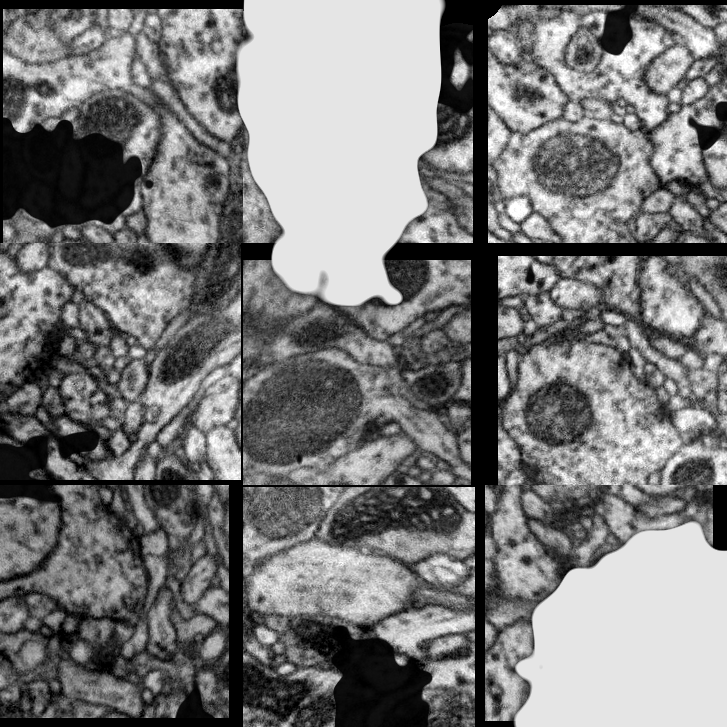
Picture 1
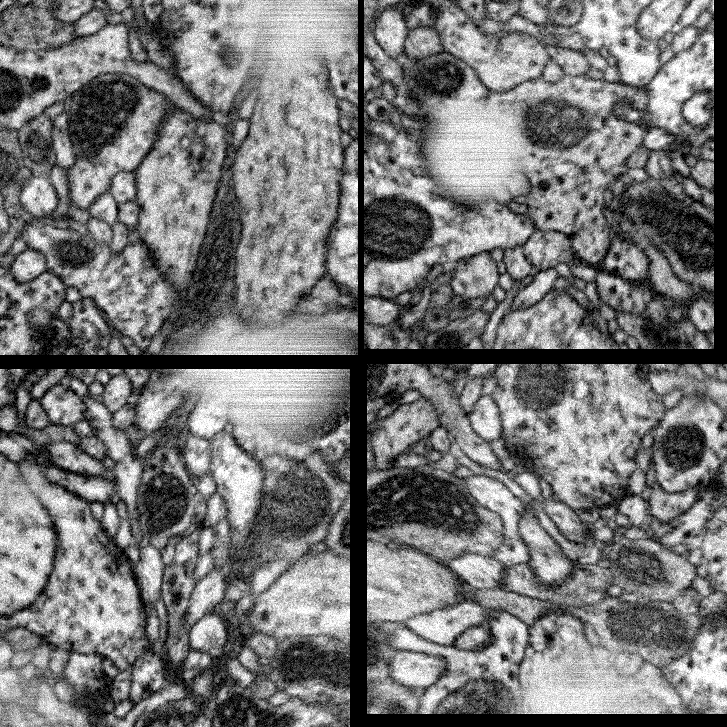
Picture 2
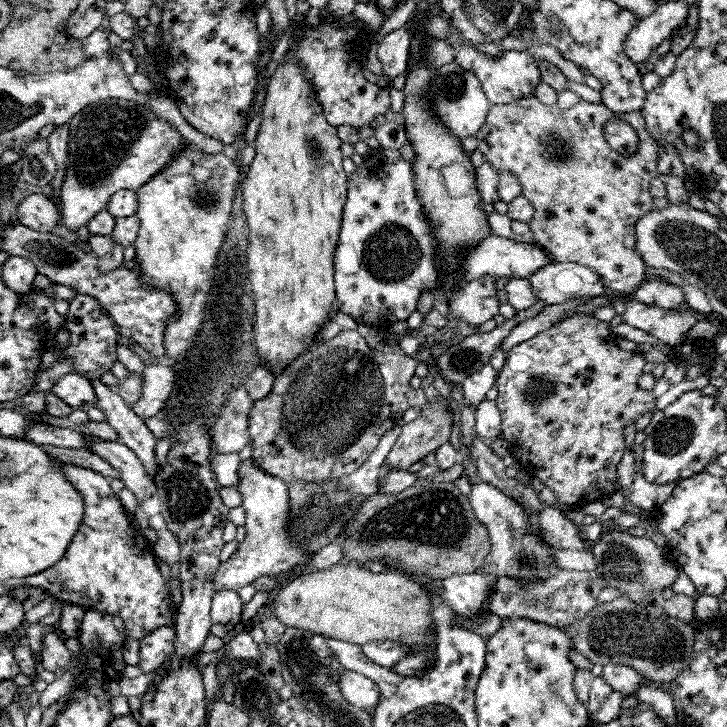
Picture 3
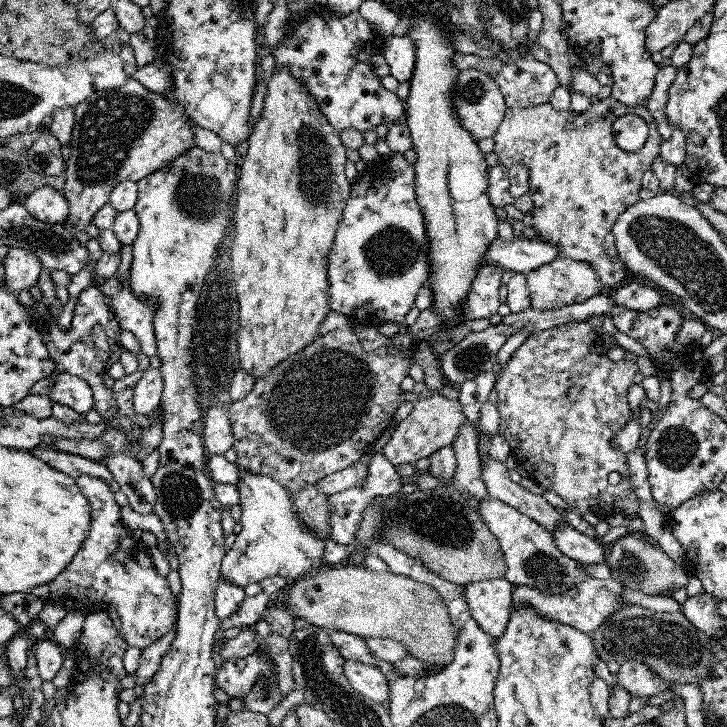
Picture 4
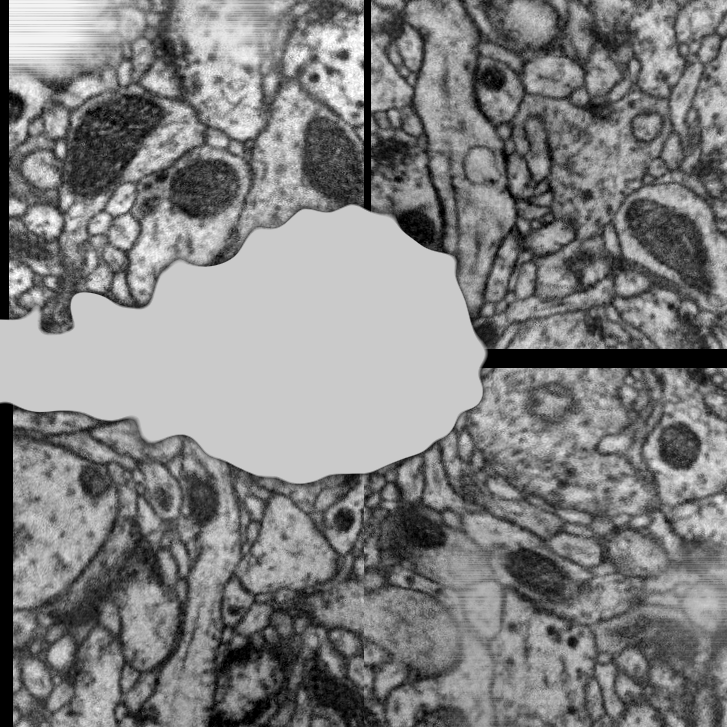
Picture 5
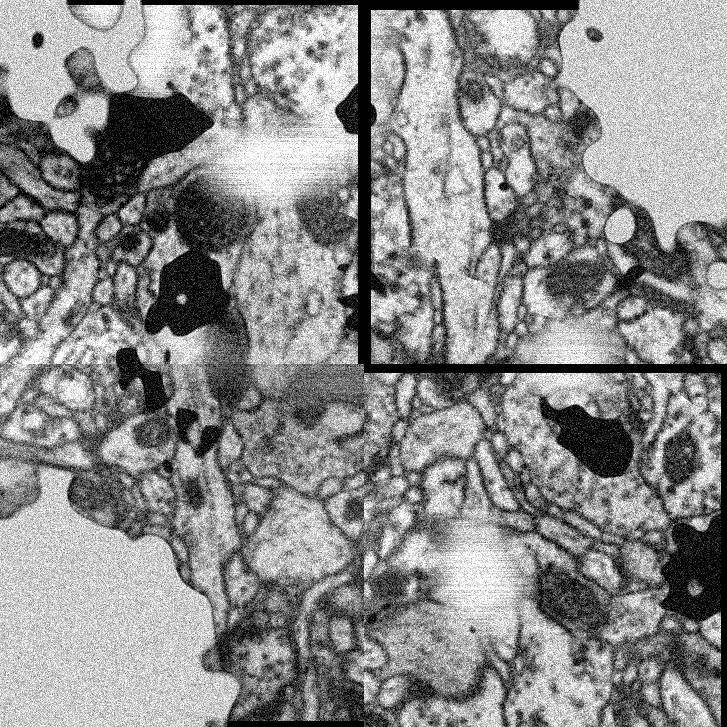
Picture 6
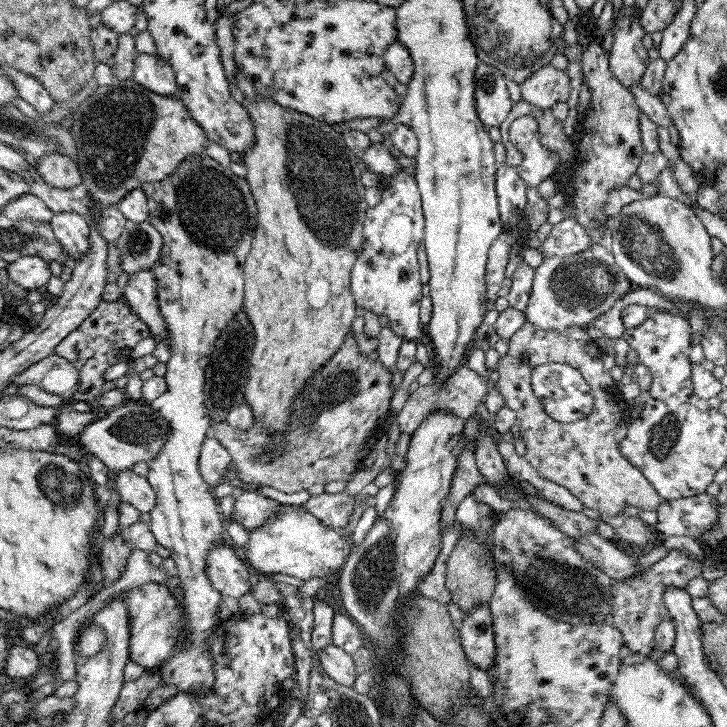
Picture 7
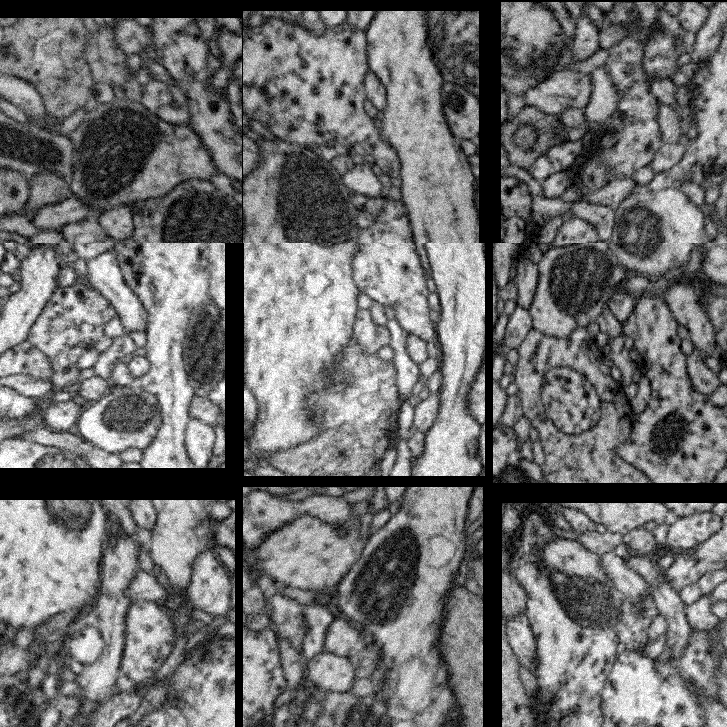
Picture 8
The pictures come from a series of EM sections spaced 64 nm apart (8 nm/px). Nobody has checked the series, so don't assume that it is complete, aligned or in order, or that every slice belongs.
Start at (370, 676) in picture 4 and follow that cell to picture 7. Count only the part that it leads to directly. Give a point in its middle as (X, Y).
(340, 667)

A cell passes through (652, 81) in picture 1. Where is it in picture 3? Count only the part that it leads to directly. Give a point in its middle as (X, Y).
(651, 32)

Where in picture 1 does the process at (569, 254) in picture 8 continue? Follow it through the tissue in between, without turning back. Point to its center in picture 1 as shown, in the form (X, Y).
(570, 295)

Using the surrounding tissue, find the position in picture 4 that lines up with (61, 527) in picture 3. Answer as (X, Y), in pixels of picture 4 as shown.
(61, 537)

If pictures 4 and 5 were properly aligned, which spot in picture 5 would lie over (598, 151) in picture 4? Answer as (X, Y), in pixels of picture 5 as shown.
(613, 142)

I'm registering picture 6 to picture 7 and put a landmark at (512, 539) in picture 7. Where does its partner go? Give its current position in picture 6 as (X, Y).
(529, 562)

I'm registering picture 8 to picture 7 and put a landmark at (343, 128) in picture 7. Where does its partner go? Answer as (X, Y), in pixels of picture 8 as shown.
(332, 153)

